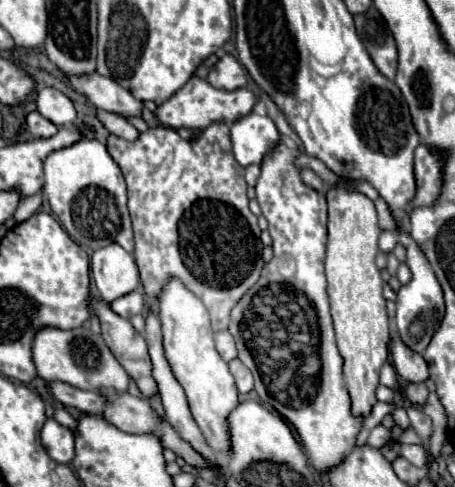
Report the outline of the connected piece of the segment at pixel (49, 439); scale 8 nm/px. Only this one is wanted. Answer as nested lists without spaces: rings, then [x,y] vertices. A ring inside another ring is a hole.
[[[48,419],[42,427],[42,445],[48,455],[58,463],[70,463],[74,459],[74,435],[56,419]]]

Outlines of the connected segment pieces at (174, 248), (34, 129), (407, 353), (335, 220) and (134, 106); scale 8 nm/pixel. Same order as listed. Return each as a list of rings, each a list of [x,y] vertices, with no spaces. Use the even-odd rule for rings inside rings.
[[[210,125],[208,129],[204,129],[196,139],[192,141],[184,141],[174,129],[170,127],[154,127],[154,129],[148,129],[146,133],[142,133],[136,141],[124,141],[116,135],[110,135],[108,137],[108,153],[112,155],[112,159],[120,165],[122,173],[124,173],[124,179],[126,179],[126,185],[128,185],[128,209],[130,209],[130,217],[132,217],[132,227],[134,227],[134,241],[136,241],[136,247],[134,247],[134,259],[138,263],[138,269],[140,269],[140,279],[142,279],[142,287],[144,287],[144,293],[150,297],[150,299],[160,299],[160,293],[162,293],[162,287],[166,285],[168,279],[176,277],[184,283],[184,287],[188,291],[192,291],[208,309],[210,313],[210,319],[212,319],[212,331],[222,331],[222,329],[228,329],[228,317],[230,317],[230,309],[232,305],[236,305],[236,301],[258,281],[260,277],[260,271],[264,267],[264,261],[262,261],[262,241],[260,241],[260,227],[258,227],[258,221],[256,221],[256,215],[248,209],[248,197],[246,197],[246,181],[244,181],[244,167],[236,165],[236,159],[232,157],[232,145],[230,145],[230,137],[228,137],[228,125]]]
[[[32,111],[26,117],[26,123],[28,123],[28,131],[32,137],[52,137],[58,133],[58,127],[50,123],[48,119],[44,119],[38,111]]]
[[[398,335],[394,337],[394,345],[390,347],[392,359],[394,359],[394,369],[398,369],[398,375],[408,381],[408,383],[424,383],[428,379],[428,365],[422,359],[422,355],[412,353],[400,339]]]
[[[346,187],[328,189],[328,251],[326,251],[326,277],[328,295],[336,331],[336,345],[344,359],[342,381],[352,401],[354,417],[368,417],[378,403],[376,387],[378,373],[388,361],[388,315],[382,297],[384,281],[374,263],[378,253],[378,217],[374,203]]]
[[[92,73],[88,77],[70,77],[72,87],[82,93],[96,109],[116,113],[122,117],[142,117],[144,103],[108,77]]]

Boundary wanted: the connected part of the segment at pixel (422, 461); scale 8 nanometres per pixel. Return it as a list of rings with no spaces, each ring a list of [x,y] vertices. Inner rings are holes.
[[[402,445],[402,457],[406,457],[416,467],[426,465],[426,451],[422,445]]]

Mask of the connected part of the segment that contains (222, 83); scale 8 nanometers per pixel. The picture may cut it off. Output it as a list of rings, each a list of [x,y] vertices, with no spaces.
[[[226,55],[208,73],[208,83],[212,87],[216,87],[216,89],[234,91],[234,89],[246,87],[248,73],[246,73],[246,69],[232,55]]]

